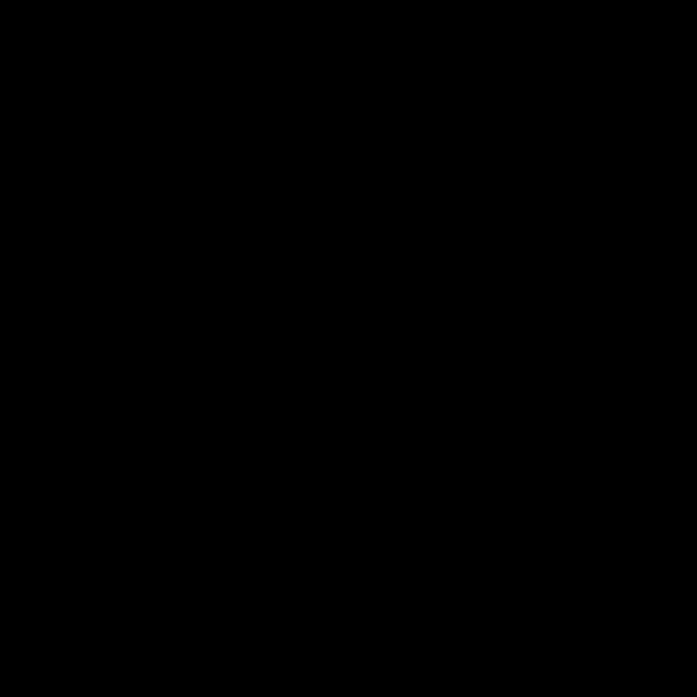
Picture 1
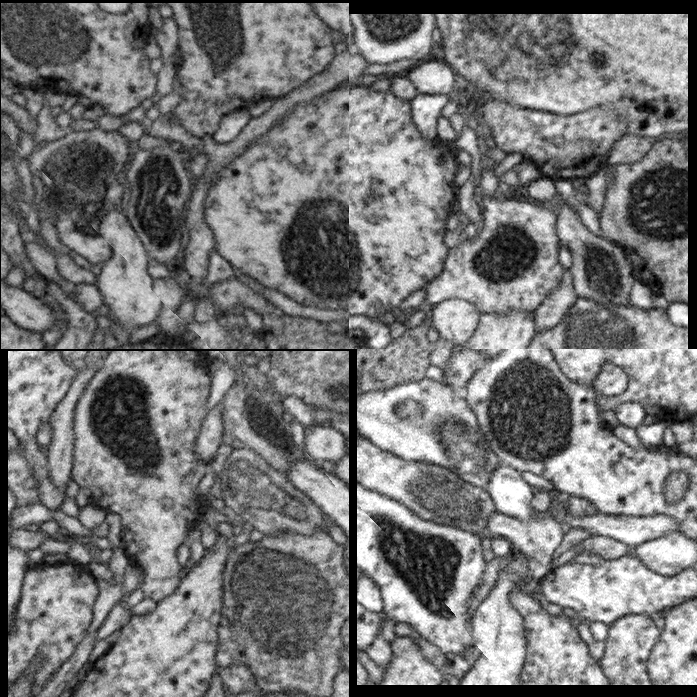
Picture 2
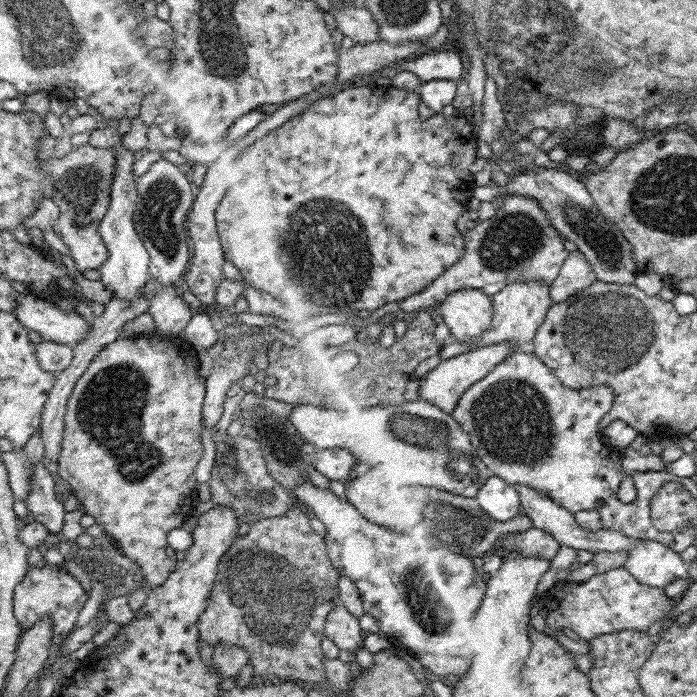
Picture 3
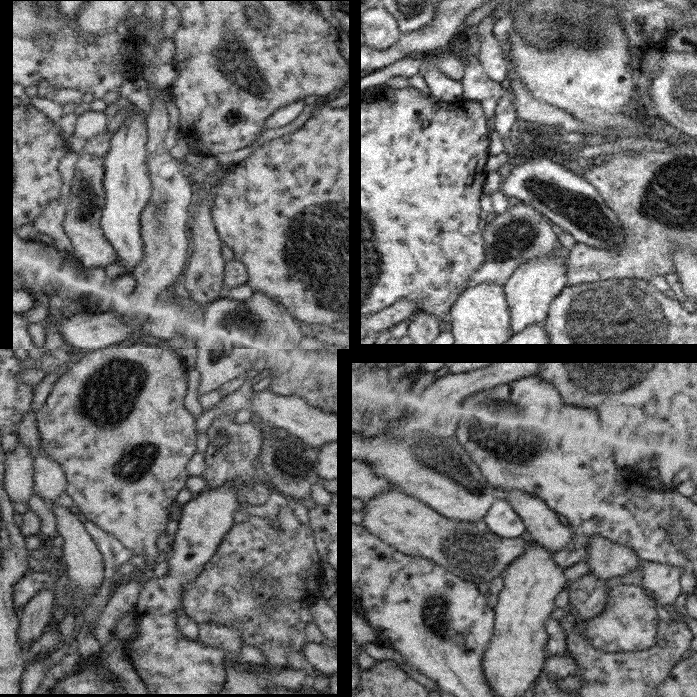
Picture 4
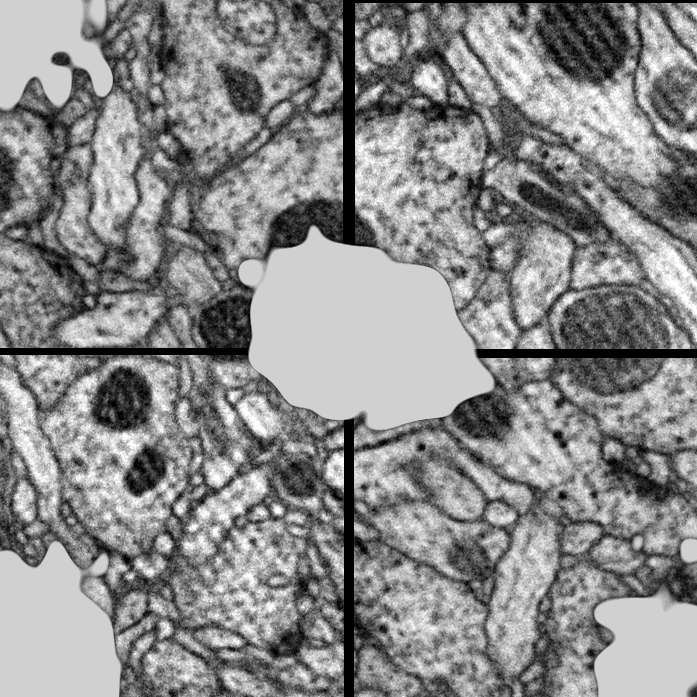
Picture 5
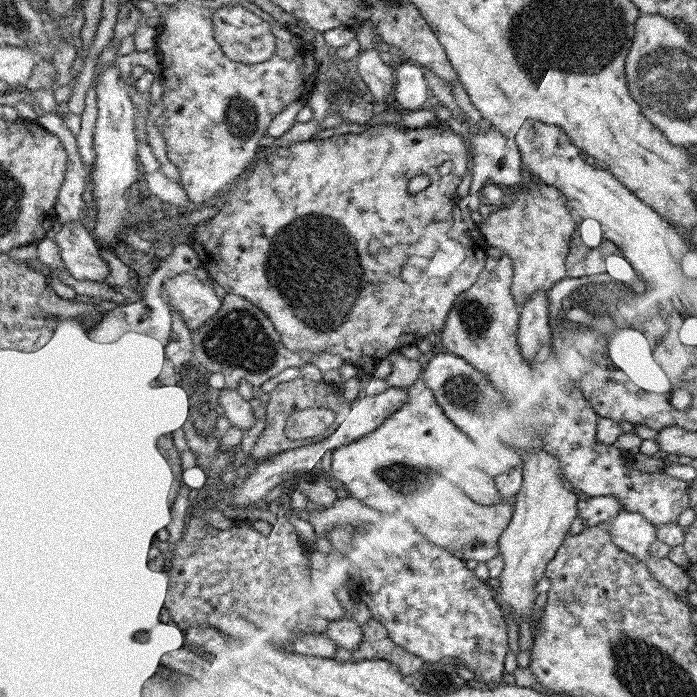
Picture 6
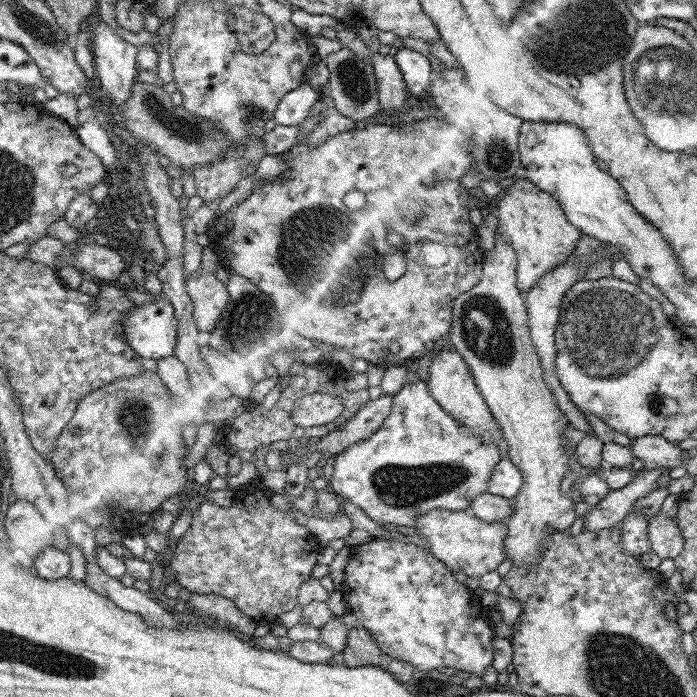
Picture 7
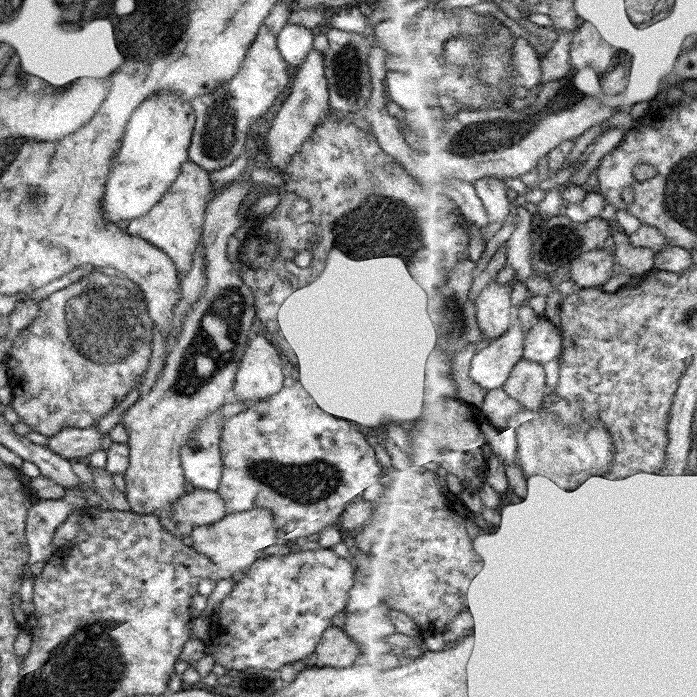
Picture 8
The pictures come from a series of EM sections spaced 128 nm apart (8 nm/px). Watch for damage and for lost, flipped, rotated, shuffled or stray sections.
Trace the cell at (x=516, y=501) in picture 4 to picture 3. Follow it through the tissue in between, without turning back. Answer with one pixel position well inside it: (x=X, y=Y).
(x=544, y=514)

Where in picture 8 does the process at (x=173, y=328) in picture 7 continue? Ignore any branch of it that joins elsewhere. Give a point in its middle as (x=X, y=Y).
(x=540, y=343)

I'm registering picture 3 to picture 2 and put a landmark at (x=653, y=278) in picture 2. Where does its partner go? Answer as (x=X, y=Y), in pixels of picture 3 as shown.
(x=665, y=267)

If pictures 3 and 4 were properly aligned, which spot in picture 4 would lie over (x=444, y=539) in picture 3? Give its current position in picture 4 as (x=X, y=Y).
(x=457, y=557)

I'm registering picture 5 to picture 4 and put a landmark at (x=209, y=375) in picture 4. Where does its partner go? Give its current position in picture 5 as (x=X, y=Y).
(x=210, y=383)

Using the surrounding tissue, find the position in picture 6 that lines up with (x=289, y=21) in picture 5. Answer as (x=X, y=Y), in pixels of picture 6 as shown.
(x=284, y=37)

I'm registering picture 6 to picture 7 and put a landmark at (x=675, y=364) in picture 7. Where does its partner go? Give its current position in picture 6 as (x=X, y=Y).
(x=682, y=353)

